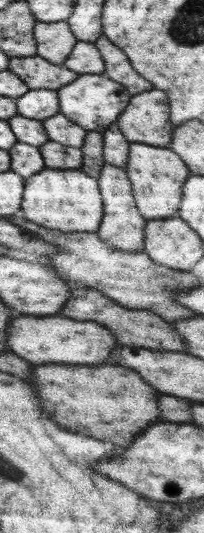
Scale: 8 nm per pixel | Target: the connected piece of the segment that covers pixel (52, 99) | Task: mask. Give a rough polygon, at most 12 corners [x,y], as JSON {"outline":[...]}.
{"outline":[[30,90],[18,98],[22,116],[34,120],[60,112],[56,90]]}

